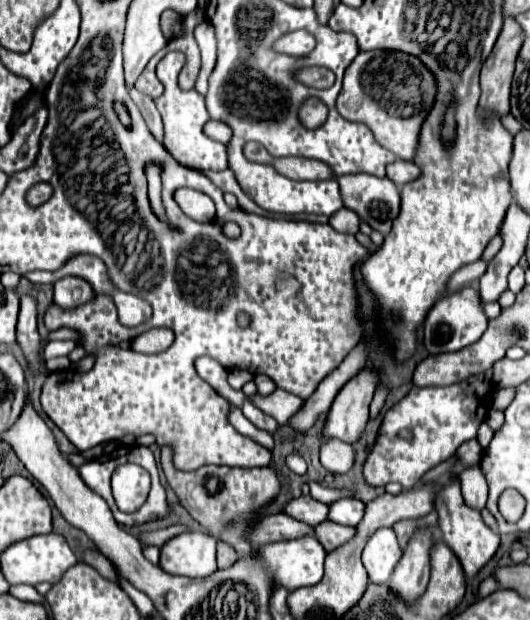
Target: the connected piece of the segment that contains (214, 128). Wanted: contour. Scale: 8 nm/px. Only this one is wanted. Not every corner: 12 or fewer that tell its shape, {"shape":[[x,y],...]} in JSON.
{"shape":[[210,120],[204,132],[222,144],[232,138],[232,128]]}

